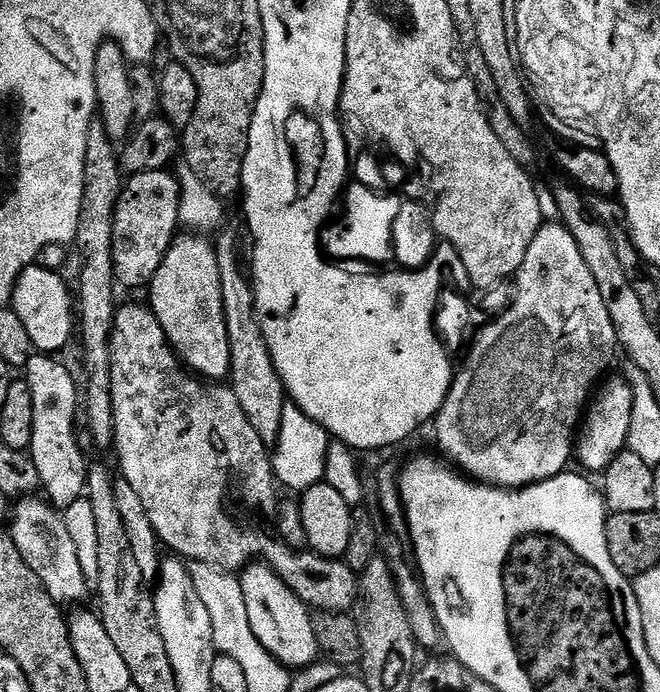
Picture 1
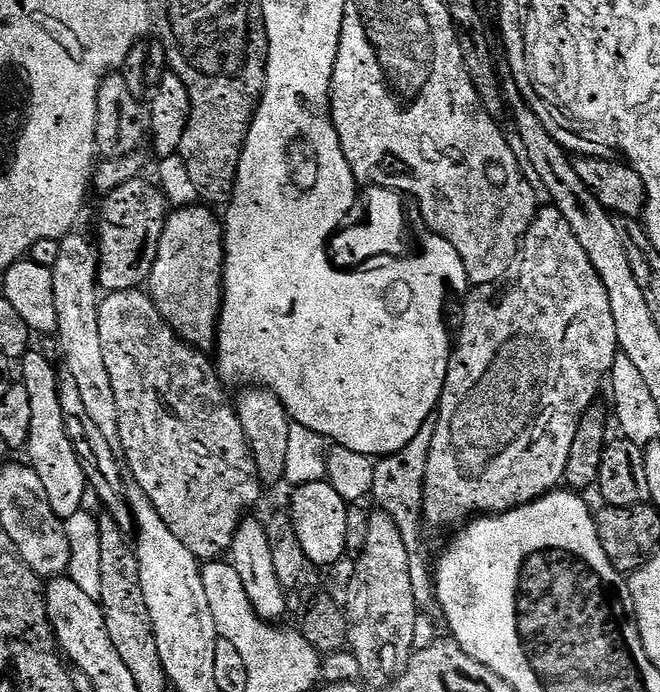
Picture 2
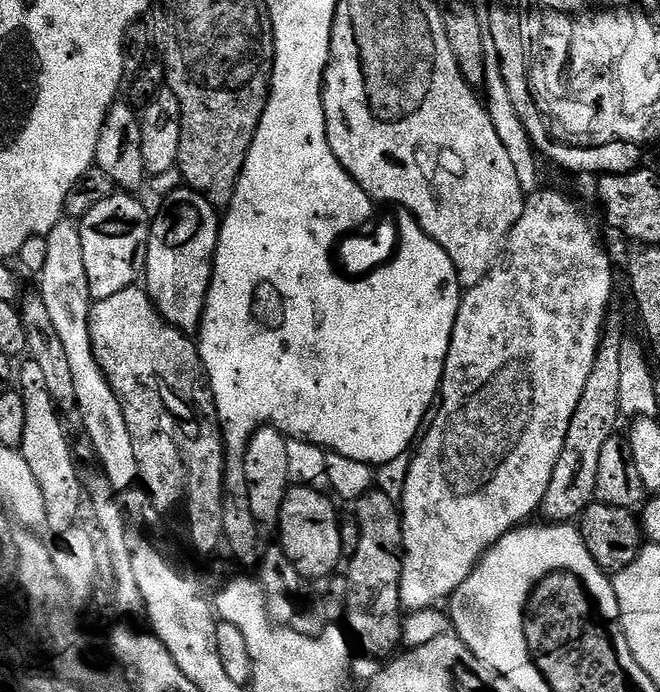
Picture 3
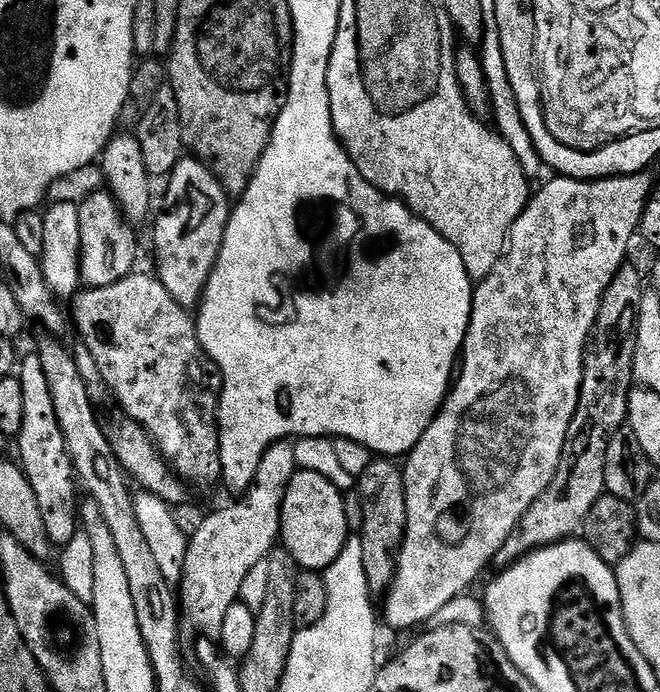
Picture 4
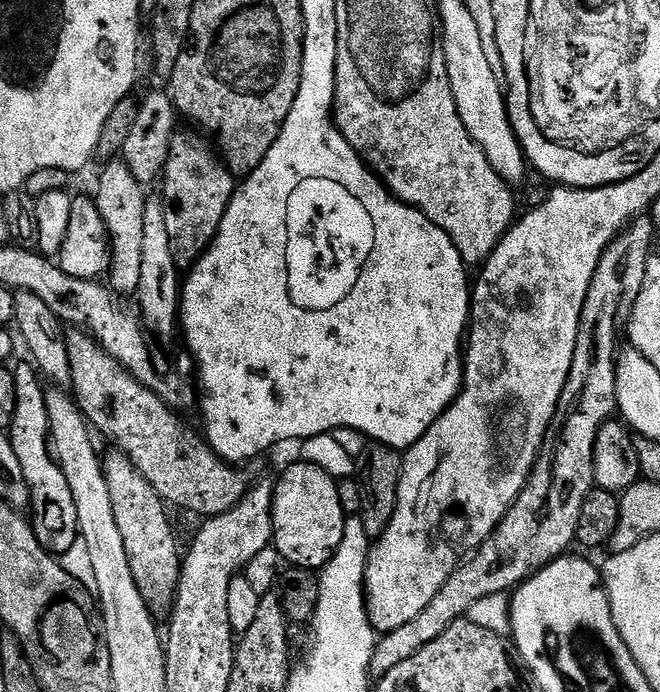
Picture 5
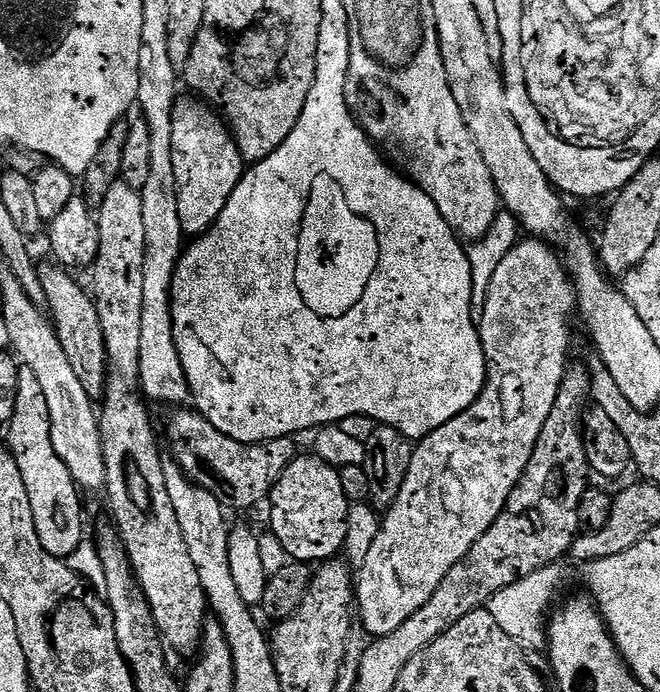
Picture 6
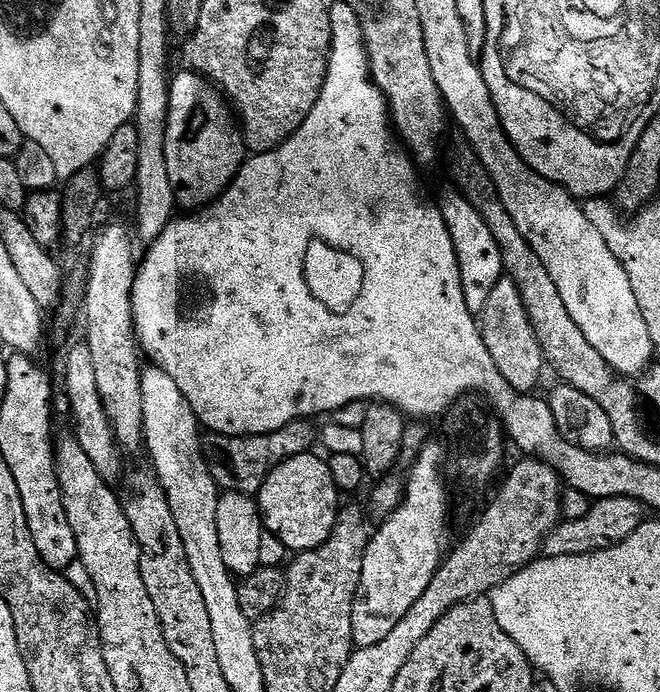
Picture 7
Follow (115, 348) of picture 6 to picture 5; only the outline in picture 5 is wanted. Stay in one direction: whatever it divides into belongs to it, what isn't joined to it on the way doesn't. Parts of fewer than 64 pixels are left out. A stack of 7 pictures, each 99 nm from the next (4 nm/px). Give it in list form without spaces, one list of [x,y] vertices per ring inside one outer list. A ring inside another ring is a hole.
[[[123,159],[109,160],[103,167],[94,199],[108,230],[110,259],[106,280],[117,294],[135,294],[142,278],[142,220],[146,218],[146,202],[149,197],[144,193],[145,185],[134,178],[130,166]],[[112,450],[108,457],[103,457],[102,463],[104,477],[110,486],[110,502],[114,502],[114,522],[118,522],[118,530],[126,542],[126,554],[130,558],[130,570],[138,590],[153,613],[167,613],[176,599],[182,563],[182,548],[176,545],[176,532],[168,517],[169,509],[154,486],[142,478],[140,471],[123,452]]]

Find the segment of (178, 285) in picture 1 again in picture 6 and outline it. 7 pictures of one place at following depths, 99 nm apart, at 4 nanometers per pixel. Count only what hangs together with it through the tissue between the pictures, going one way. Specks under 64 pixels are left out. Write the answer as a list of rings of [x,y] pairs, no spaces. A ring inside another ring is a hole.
[[[199,98],[177,99],[172,111],[172,166],[178,222],[185,237],[195,238],[215,222],[246,171],[227,124]]]

